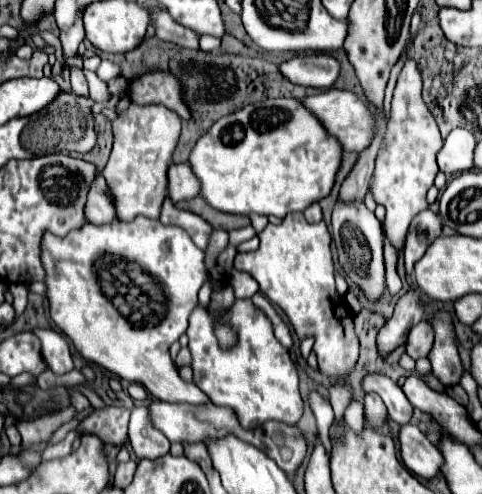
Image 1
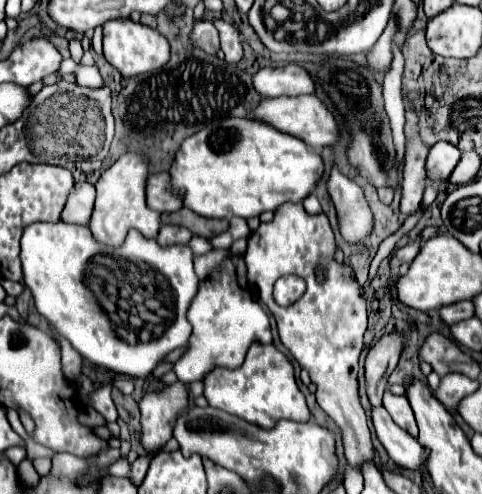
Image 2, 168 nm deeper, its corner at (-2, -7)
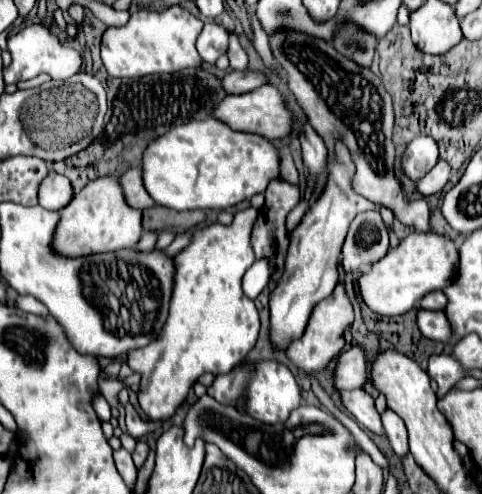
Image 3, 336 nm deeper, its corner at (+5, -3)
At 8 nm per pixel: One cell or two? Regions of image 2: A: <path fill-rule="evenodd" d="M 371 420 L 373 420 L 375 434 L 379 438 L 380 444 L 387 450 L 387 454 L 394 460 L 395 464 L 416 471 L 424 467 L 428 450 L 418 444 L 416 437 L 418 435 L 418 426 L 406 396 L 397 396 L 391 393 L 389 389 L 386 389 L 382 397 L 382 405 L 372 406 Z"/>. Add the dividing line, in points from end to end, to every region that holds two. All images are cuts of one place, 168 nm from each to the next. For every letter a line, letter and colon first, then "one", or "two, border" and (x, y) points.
A: two, border (382, 404), (390, 418), (415, 437)

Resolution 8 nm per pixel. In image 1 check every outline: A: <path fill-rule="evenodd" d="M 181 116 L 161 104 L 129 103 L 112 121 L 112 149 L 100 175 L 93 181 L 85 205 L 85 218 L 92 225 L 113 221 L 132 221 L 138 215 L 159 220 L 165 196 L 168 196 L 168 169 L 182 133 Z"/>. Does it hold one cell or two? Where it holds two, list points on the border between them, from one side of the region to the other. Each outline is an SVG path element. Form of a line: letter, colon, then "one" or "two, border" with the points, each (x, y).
A: two, border (100, 173), (106, 182), (107, 189), (112, 198), (117, 219)

